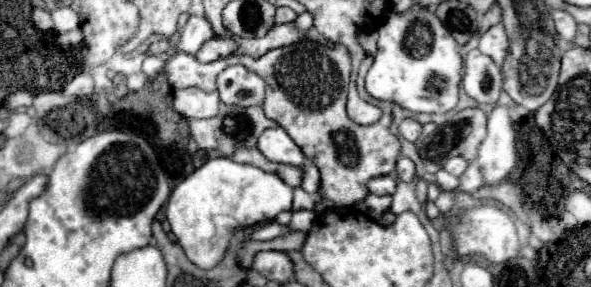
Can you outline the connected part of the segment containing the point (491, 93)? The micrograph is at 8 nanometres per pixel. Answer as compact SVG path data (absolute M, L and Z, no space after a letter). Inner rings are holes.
M471 50L465 58L463 90L481 104L495 104L499 100L501 84L503 78L497 64L479 50Z

